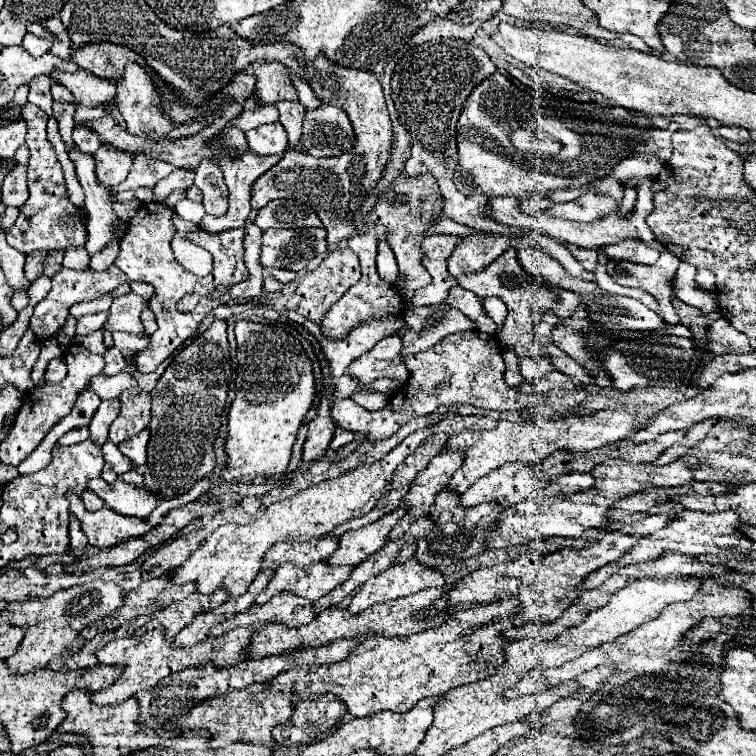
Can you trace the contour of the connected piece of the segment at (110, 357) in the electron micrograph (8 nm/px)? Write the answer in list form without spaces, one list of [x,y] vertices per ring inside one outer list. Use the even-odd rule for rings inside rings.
[[[113,346],[113,348],[109,348],[107,350],[107,354],[104,354],[105,366],[103,369],[103,373],[107,376],[114,376],[120,372],[122,372],[127,366],[127,362],[125,362],[125,358],[121,356],[121,352],[117,352],[117,348]]]

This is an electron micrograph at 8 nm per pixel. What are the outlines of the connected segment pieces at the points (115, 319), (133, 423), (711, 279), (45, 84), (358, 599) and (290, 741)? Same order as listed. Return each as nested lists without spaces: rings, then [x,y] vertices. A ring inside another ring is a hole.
[[[133,292],[114,298],[109,309],[109,318],[105,320],[101,330],[107,332],[129,332],[129,334],[143,335],[145,334],[144,327],[141,326],[139,314],[147,306],[147,302]]]
[[[130,388],[123,391],[119,400],[121,414],[109,428],[109,440],[119,444],[149,426],[149,412],[151,412],[151,394],[139,388]]]
[[[699,270],[697,272],[697,284],[707,290],[707,292],[713,292],[715,290],[715,274],[709,272],[709,270]]]
[[[43,76],[41,78],[35,78],[31,82],[31,90],[29,90],[27,102],[39,106],[47,116],[51,117],[53,116],[53,98],[51,92],[49,92],[49,88],[51,88],[51,80],[49,78],[43,78]]]
[[[409,558],[405,564],[397,564],[381,572],[377,578],[369,578],[353,596],[347,610],[351,614],[359,614],[373,604],[385,604],[389,600],[405,598],[425,588],[439,588],[443,584],[445,578],[441,572],[425,568],[415,558]]]
[[[323,694],[317,700],[299,700],[291,718],[273,728],[273,740],[279,746],[307,746],[313,740],[323,740],[329,730],[345,716],[345,704],[333,696]]]

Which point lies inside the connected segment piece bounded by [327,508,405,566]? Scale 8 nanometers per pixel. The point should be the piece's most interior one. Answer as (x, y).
(354, 547)

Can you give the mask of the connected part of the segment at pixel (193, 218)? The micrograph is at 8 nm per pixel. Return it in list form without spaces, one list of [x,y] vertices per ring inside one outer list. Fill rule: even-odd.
[[[177,202],[175,204],[175,214],[187,222],[193,222],[193,224],[199,224],[201,218],[205,216],[205,210],[203,210],[203,204],[201,202]]]

